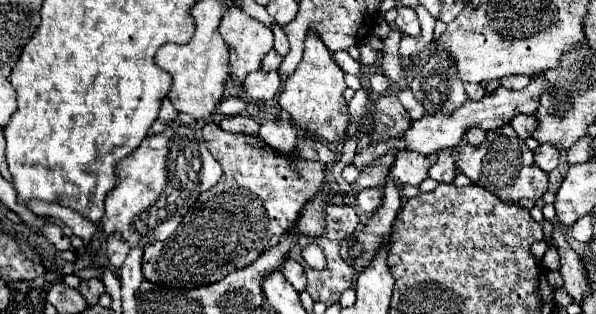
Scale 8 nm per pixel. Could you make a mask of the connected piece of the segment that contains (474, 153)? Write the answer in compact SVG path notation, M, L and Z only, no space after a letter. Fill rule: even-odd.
M510 125L488 131L486 141L478 147L472 145L458 147L456 165L460 173L464 173L474 185L482 185L502 201L518 201L518 199L536 201L548 191L548 175L534 165L532 151L526 147L522 139L518 139L518 135Z

